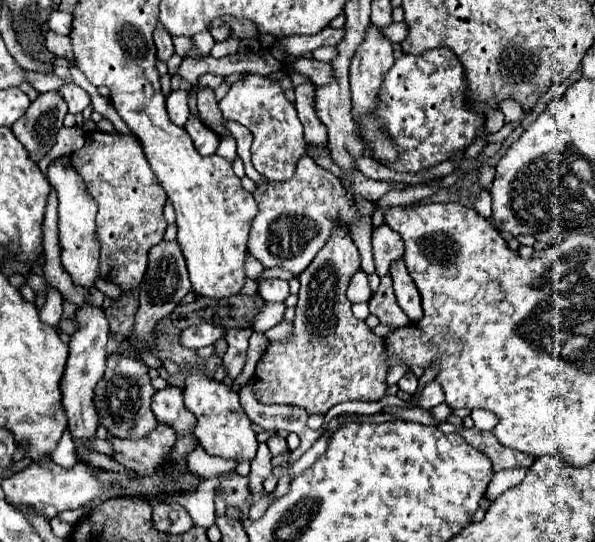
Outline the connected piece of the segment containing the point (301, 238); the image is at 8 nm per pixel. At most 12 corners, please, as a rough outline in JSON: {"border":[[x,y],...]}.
{"border":[[307,155],[291,179],[259,183],[249,253],[307,265],[337,221],[359,215]]}

